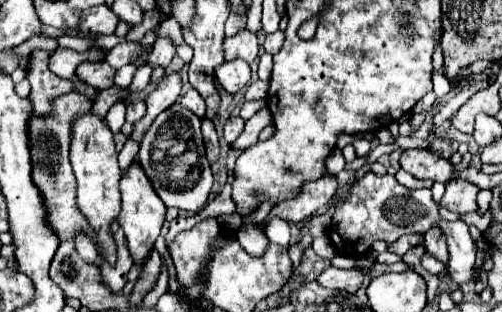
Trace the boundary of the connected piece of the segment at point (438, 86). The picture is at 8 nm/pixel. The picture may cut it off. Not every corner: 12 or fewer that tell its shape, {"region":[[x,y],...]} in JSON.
{"region":[[444,66],[432,72],[434,92],[444,98],[452,88],[444,74]]}

